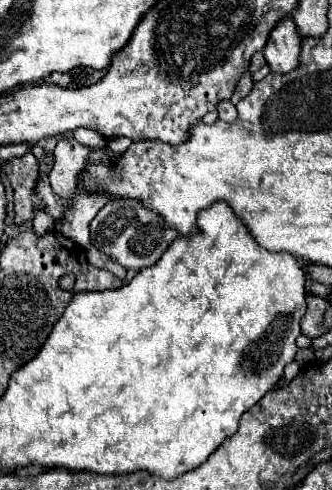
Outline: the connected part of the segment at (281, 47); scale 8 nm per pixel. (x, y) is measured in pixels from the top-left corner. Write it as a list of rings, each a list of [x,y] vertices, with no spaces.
[[[283,18],[281,24],[275,24],[275,28],[269,34],[269,42],[263,48],[265,60],[273,72],[291,72],[299,64],[299,52],[301,52],[301,36],[297,32],[297,26],[291,18]]]

